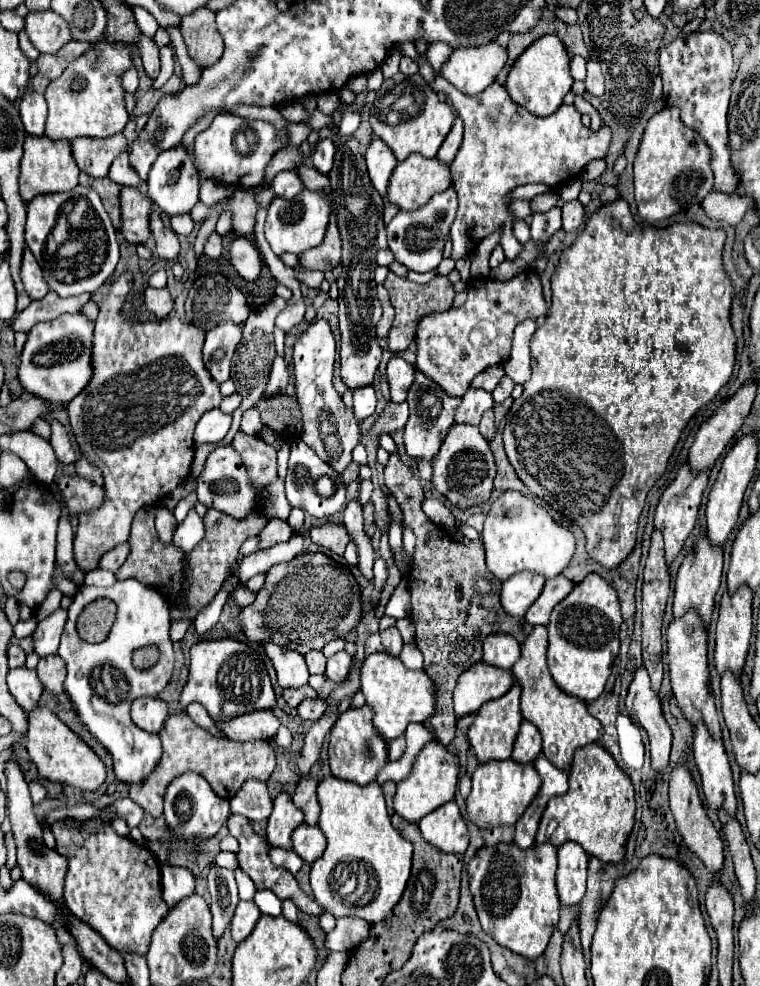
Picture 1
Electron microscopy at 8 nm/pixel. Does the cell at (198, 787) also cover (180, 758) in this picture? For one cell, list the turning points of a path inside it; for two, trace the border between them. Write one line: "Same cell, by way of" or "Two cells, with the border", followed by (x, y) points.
Two cells, with the border (163, 806), (165, 793), (170, 782), (173, 782), (184, 772), (189, 771), (197, 772), (200, 776), (203, 776), (220, 798), (225, 798), (229, 801)

